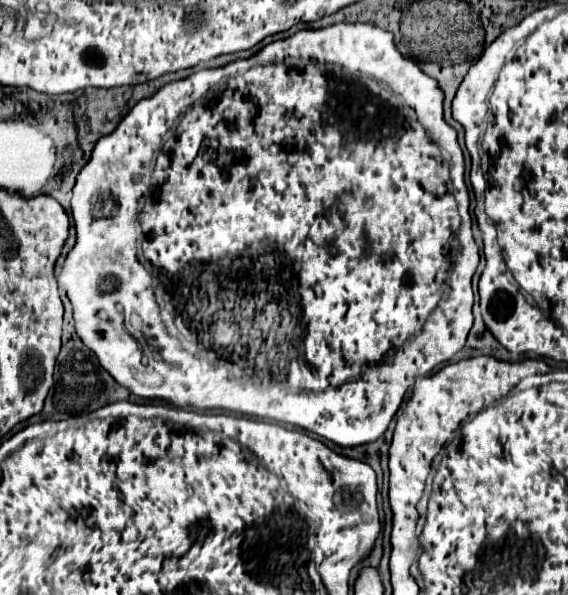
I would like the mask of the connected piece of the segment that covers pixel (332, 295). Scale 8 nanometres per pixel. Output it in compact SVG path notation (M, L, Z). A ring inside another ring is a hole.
M334 23L334 25L330 25L330 27L324 27L324 29L302 29L302 31L298 31L298 33L294 33L294 35L292 35L292 37L288 37L288 39L282 39L282 41L274 41L274 43L270 43L270 45L266 45L266 47L264 47L264 49L262 49L262 51L260 51L260 53L256 53L256 55L254 55L254 57L250 57L250 59L238 59L238 61L232 61L232 63L228 63L228 65L224 65L224 67L216 67L216 69L204 69L204 71L198 71L198 73L194 73L194 75L190 75L190 77L186 77L186 79L180 79L180 81L172 81L172 83L168 83L168 85L164 85L164 87L160 87L160 89L158 89L158 91L156 91L156 93L154 93L154 95L152 95L152 97L148 97L148 99L142 99L142 101L138 101L138 103L136 103L136 105L134 105L134 107L132 107L132 109L130 109L130 111L128 111L128 115L126 115L126 117L122 117L122 121L120 121L120 123L118 123L118 127L116 127L116 129L114 129L114 131L112 131L112 133L108 133L108 135L104 135L104 137L100 137L100 139L98 139L98 141L96 141L96 145L94 145L94 151L92 151L92 155L90 155L90 159L88 159L88 163L86 163L86 165L84 165L84 167L82 167L82 169L80 169L80 173L78 173L78 177L76 177L76 185L74 185L74 189L72 189L72 201L70 201L70 205L72 205L72 219L74 219L74 229L76 229L76 243L74 243L74 247L72 247L72 249L70 249L70 251L68 251L68 255L66 255L66 259L64 259L64 265L62 265L62 267L60 267L60 273L58 273L58 283L60 283L60 285L62 285L62 287L64 287L64 289L66 289L66 295L68 295L68 299L70 299L70 303L72 303L72 309L74 309L74 329L76 329L76 333L78 333L78 337L80 337L80 339L82 339L82 341L84 341L84 345L86 345L86 347L88 347L88 349L92 349L92 351L94 351L94 353L96 353L96 357L98 357L98 361L100 361L100 365L102 365L102 367L104 367L104 369L106 369L106 371L108 371L108 373L110 373L110 375L112 375L112 377L114 377L114 379L116 379L116 383L118 383L118 385L122 385L122 387L126 387L126 389L128 389L128 391L132 391L132 393L134 393L134 395L140 395L140 397L146 397L146 399L162 399L162 401L168 401L168 403L172 403L172 405L176 405L176 407L190 407L190 408L193 408L193 409L195 409L195 410L197 410L197 411L207 411L207 410L210 410L210 409L222 409L222 410L224 410L224 411L225 411L225 412L229 412L229 411L232 411L232 413L238 413L238 415L250 415L250 417L260 417L260 419L272 419L272 421L278 421L278 423L288 423L288 425L296 425L296 427L302 427L302 429L306 429L306 431L310 431L310 433L316 433L316 435L320 435L320 437L324 437L324 439L328 439L328 441L332 441L332 443L336 443L336 445L340 445L340 447L356 447L356 445L364 445L364 443L372 443L372 441L376 441L376 439L378 439L378 437L382 437L382 433L384 433L384 431L386 431L386 427L388 427L388 423L390 423L390 421L392 421L392 417L394 417L394 413L396 413L396 411L398 411L398 407L400 407L400 403L402 403L402 397L404 397L404 393L406 393L406 391L408 391L408 389L410 389L410 387L412 387L412 385L414 385L414 381L416 381L416 377L420 377L420 375L428 375L428 373L430 373L430 371L432 371L432 369L434 369L434 367L436 367L436 365L440 365L440 363L446 363L446 361L450 361L450 359L452 359L452 357L454 357L454 355L456 355L456 353L458 353L458 351L460 351L460 349L462 349L462 347L464 347L464 343L466 343L466 335L468 335L468 331L470 331L470 327L472 327L472 326L473 326L473 323L474 323L474 315L473 315L473 305L474 305L474 292L473 292L473 289L472 289L472 278L473 278L473 276L474 276L474 271L476 271L476 265L478 265L478 261L480 261L480 253L478 253L478 251L480 251L480 249L478 249L478 245L476 245L476 241L474 241L474 235L472 235L472 217L470 217L470 213L468 213L468 207L470 207L470 193L468 193L468 187L466 187L466 183L464 183L464 156L463 156L463 152L462 152L462 149L460 149L460 145L459 145L459 143L458 143L458 135L457 135L457 132L456 132L456 129L454 129L454 127L451 127L451 126L450 126L450 125L448 125L448 123L446 123L446 121L445 121L445 120L444 120L444 115L443 115L443 103L444 103L444 91L442 91L442 87L440 87L440 85L438 85L438 81L436 81L436 79L434 79L434 77L430 77L430 75L426 75L426 73L424 73L424 71L422 71L422 69L420 69L420 67L418 67L418 63L416 63L416 61L412 61L412 59L408 59L408 57L404 57L404 55L402 55L402 53L400 53L400 51L398 51L398 47L396 47L396 43L394 43L394 35L392 35L392 33L390 33L390 31L388 31L388 29L382 29L382 27L376 27L376 25L374 25L374 23ZM162 137L164 137L164 155L156 155L156 159L154 159L154 153L156 153L156 149L158 149L158 147L160 147L160 145L162 145ZM452 183L454 183L454 189L456 189L456 203L458 203L458 211L460 211L460 215L458 215L458 213L456 213L456 203L454 203L454 199L452 199L452 197L450 197L450 195L452 195ZM440 199L446 199L446 203L444 203L444 205L436 205L436 203L438 203L438 201L440 201ZM156 281L160 281L160 287L162 287L162 295L160 295L160 293L158 293L158 297L162 297L162 305L166 305L166 309L168 309L168 313L170 313L170 315L172 315L172 319L174 319L174 327L176 327L176 329L178 329L178 333L174 333L174 335L168 335L168 331L166 331L166 327L164 327L164 323L162 323L162 313L160 313L160 305L158 305L158 299L156 299ZM124 313L136 313L136 315L138 315L138 317L140 317L140 319L142 319L142 335L144 335L144 337L146 337L146 339L148 339L148 343L146 343L146 347L144 347L144 349L146 349L146 351L144 351L144 349L142 349L142 347L140 347L140 345L138 345L138 341L136 341L136 339L134 339L134 337L132 337L132 335L130 335L130 333L128 333L128 329L126 329L126 325L124 325Z

